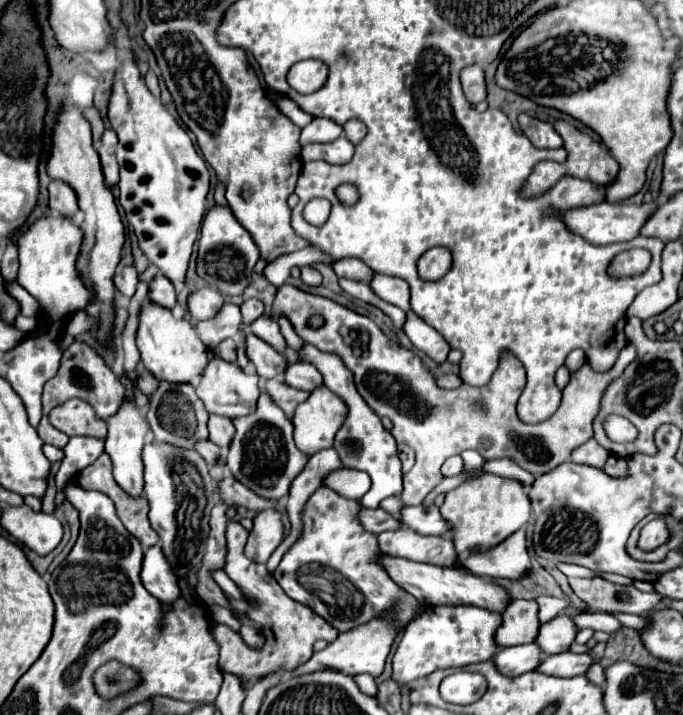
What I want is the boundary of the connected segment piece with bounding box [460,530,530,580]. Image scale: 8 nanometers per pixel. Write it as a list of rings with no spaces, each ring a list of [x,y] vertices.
[[[516,530],[504,544],[488,548],[488,552],[472,552],[472,556],[460,560],[460,566],[476,576],[490,578],[522,578],[530,568],[530,556],[526,550],[524,530]]]

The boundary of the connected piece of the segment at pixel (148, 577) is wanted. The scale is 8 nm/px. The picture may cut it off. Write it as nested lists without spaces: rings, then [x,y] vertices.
[[[160,544],[156,548],[148,548],[144,552],[144,562],[142,562],[142,582],[150,594],[154,594],[160,602],[170,604],[180,596],[180,586],[178,586],[178,576],[174,568],[168,568],[168,560],[164,560],[164,552]]]

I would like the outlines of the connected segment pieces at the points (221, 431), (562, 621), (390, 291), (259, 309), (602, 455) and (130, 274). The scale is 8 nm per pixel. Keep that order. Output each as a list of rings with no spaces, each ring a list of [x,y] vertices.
[[[210,414],[208,430],[210,430],[210,438],[212,438],[214,444],[218,444],[218,446],[222,446],[222,448],[228,448],[230,440],[232,440],[232,436],[234,436],[232,420],[228,420],[226,416]]]
[[[556,616],[554,620],[540,626],[536,644],[542,648],[544,654],[560,654],[574,644],[576,634],[578,628],[576,624],[572,624],[570,616]]]
[[[374,272],[370,288],[376,290],[376,294],[382,300],[402,308],[404,312],[410,310],[410,286],[406,280],[402,280],[398,276],[386,276],[386,274]]]
[[[250,298],[250,300],[242,300],[240,310],[242,310],[244,324],[250,324],[252,320],[256,320],[258,316],[264,314],[264,304],[260,300],[256,300],[256,298]]]
[[[592,438],[588,440],[586,444],[578,446],[574,452],[572,452],[572,462],[576,464],[586,464],[586,466],[596,466],[596,468],[604,468],[606,460],[608,460],[608,452]]]
[[[126,266],[114,276],[114,286],[124,298],[132,298],[134,296],[136,284],[138,284],[138,272],[136,272],[134,266]]]

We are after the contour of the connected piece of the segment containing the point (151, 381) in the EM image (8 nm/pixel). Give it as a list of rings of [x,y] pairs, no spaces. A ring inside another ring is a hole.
[[[140,370],[138,372],[138,386],[142,388],[142,392],[150,394],[152,392],[152,386],[158,386],[158,380],[148,370]]]

